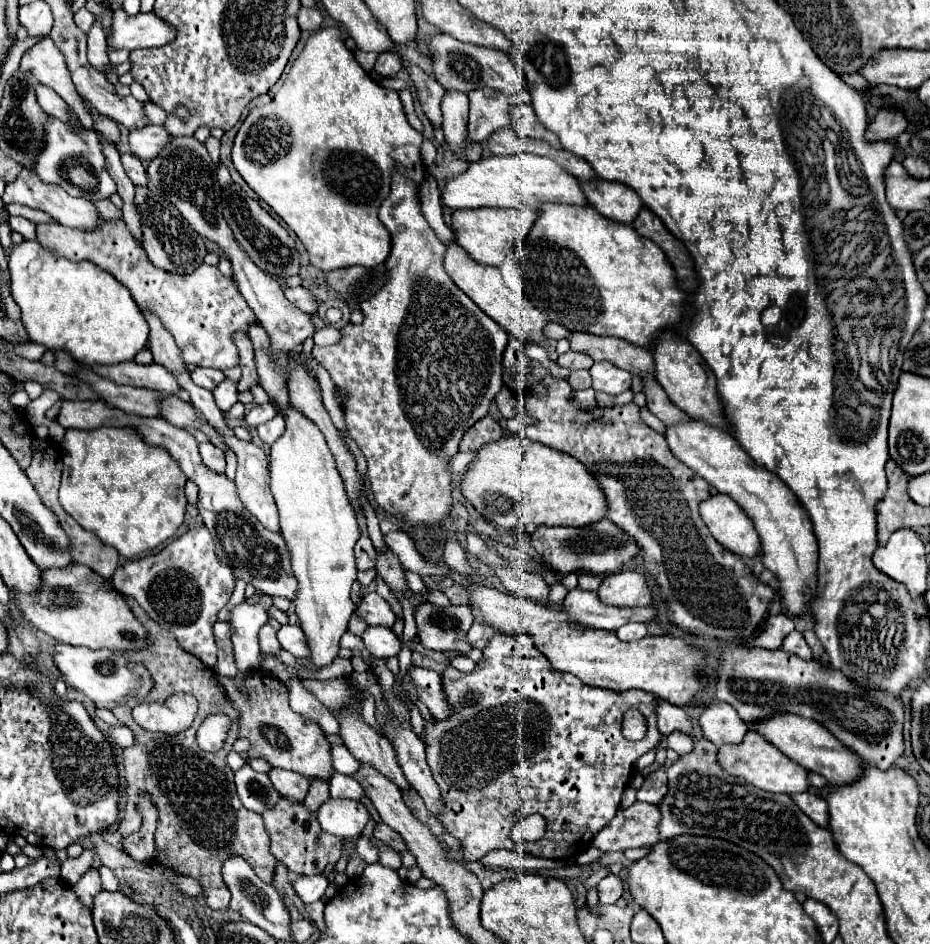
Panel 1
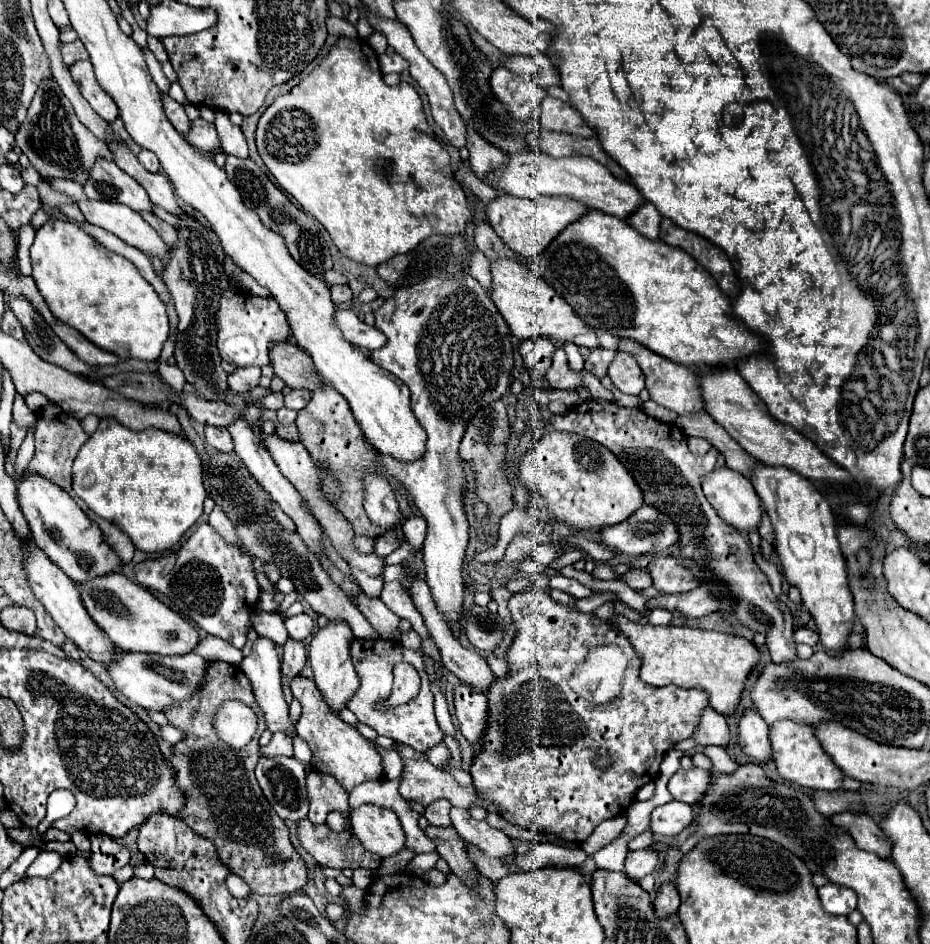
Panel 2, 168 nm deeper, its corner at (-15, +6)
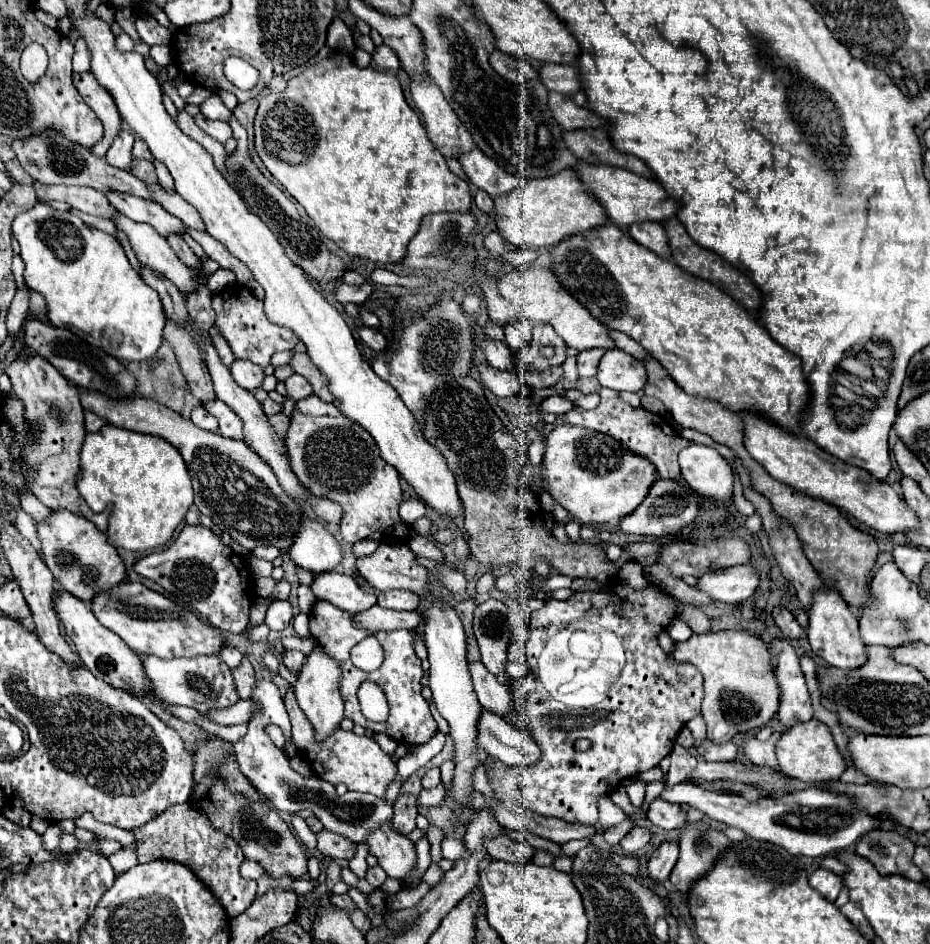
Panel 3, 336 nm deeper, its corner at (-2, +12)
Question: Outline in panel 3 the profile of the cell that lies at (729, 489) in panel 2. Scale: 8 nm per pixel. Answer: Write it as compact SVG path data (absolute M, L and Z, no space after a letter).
M692 444L692 446L684 448L678 454L678 462L680 462L680 468L682 468L682 478L700 496L704 494L706 498L710 498L714 502L732 500L732 496L734 496L734 474L732 474L732 468L730 468L728 460L724 456L720 456L714 448L706 448L706 446L700 446L700 444Z

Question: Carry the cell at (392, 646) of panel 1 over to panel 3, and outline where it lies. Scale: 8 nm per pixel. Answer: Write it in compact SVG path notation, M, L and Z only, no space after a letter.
M320 574L312 582L312 592L318 600L328 600L334 606L348 610L352 614L362 612L376 604L374 594L366 594L360 590L358 582L346 574Z

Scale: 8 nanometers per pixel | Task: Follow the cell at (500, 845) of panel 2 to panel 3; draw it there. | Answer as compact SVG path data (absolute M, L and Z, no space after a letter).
M506 836L498 838L486 838L484 842L486 852L496 858L496 860L506 860L506 862L530 862L534 848L516 840L510 840Z

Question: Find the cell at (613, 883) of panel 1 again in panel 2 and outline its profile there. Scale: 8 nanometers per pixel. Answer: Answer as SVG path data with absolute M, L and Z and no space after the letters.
M651 848L645 850L629 850L625 860L625 872L631 878L643 878L649 872L653 872L657 866L657 852Z

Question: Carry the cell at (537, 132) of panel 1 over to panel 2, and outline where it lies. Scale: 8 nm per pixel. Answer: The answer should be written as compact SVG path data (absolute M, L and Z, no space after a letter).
M545 96L541 104L541 126L551 132L567 132L575 136L595 136L595 128L587 126L585 120L567 102Z

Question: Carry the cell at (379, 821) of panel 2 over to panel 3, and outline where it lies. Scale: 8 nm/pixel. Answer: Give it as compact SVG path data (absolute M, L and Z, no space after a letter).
M386 822L370 830L364 844L368 846L368 852L378 858L380 866L390 878L404 880L408 884L406 876L414 868L416 852L414 844L406 836L402 836L390 822Z

